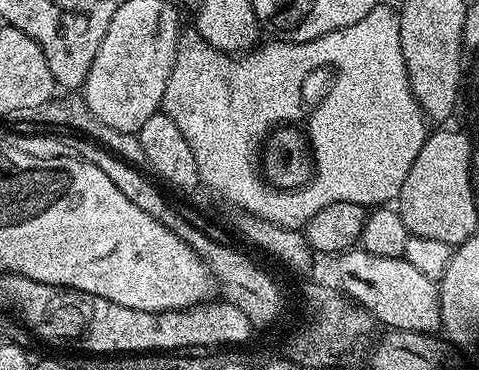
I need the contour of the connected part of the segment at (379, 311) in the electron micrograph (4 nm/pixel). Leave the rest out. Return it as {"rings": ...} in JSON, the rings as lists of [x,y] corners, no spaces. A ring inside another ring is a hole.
{"rings":[[[361,249],[341,252],[337,286],[358,306],[369,311],[383,328],[395,331],[437,332],[442,326],[442,296],[437,282],[419,273],[406,259],[376,257]]]}

